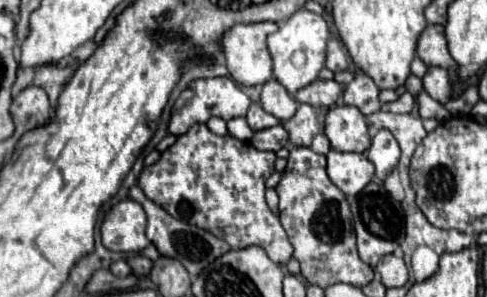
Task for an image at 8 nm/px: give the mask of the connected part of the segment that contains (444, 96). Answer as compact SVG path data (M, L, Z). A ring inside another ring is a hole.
M428 67L428 73L424 75L424 91L436 99L438 103L446 103L452 99L452 77L442 67Z

